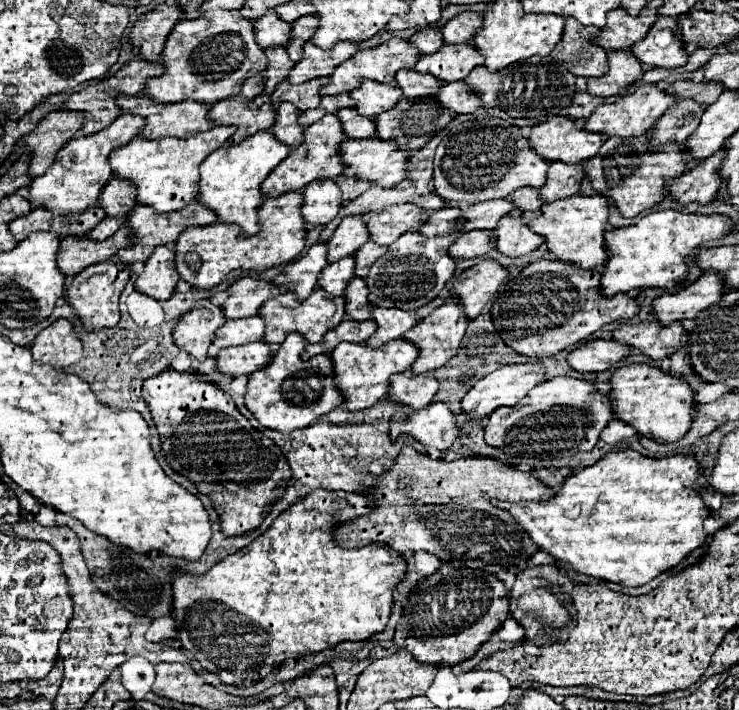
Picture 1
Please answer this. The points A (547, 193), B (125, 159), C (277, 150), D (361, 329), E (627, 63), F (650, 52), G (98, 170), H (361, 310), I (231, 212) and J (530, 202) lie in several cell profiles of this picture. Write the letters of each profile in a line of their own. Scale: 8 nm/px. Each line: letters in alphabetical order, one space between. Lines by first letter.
A
B
C I
D
E
F
G
H
J

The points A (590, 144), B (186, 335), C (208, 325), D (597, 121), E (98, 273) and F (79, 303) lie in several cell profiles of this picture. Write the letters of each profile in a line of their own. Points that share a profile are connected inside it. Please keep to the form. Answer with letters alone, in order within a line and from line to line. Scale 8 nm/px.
A
B C
D
E F

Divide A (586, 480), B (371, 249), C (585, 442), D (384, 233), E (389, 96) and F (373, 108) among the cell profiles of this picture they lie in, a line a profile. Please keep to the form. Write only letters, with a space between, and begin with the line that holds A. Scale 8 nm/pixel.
A
B
C
D
E F

